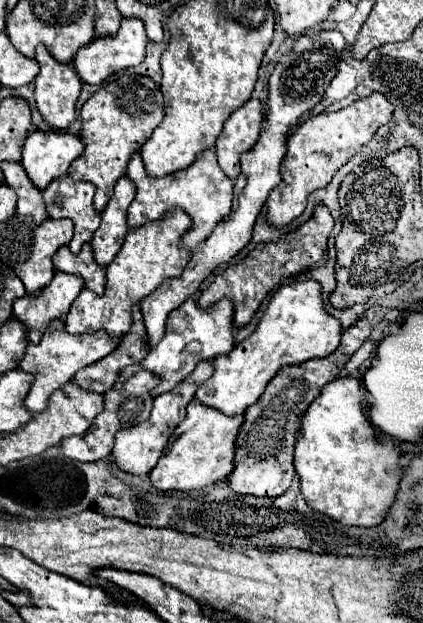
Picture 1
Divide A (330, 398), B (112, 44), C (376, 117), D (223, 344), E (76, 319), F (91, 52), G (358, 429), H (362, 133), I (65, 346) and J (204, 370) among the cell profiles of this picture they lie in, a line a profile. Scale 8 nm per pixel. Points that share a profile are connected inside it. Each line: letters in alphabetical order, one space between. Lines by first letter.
A G
B F
C H
D
E
I
J

